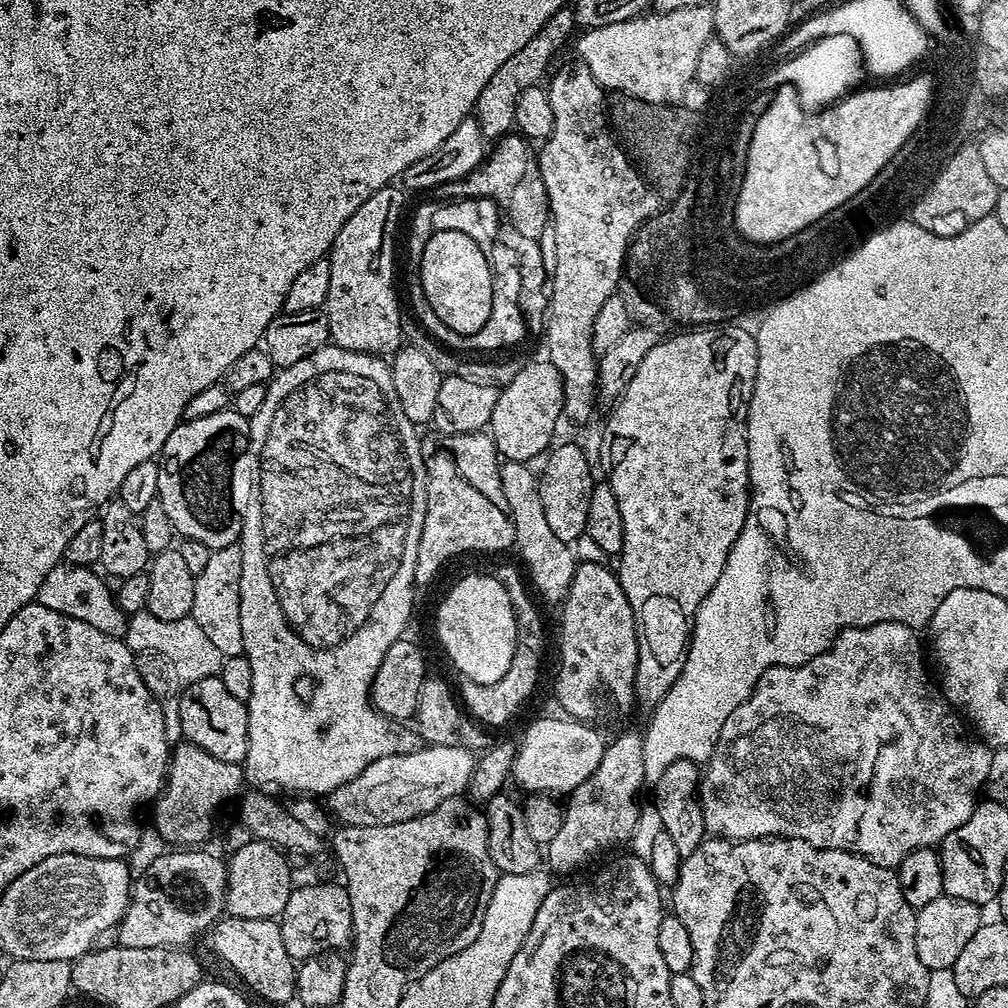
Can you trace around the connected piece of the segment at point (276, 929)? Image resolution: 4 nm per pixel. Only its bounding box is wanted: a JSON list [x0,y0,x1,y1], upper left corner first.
[211,915,298,1004]

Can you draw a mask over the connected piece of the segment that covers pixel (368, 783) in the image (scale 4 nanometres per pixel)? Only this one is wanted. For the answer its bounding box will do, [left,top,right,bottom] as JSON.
[326,744,478,828]

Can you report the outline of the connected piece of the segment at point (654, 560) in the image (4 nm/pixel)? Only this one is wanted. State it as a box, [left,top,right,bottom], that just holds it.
[604,326,758,706]

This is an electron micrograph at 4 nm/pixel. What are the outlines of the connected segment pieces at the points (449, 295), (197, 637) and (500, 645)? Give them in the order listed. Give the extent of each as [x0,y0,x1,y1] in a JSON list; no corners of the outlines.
[[418,230,494,335],[124,609,226,685],[436,574,518,684]]

